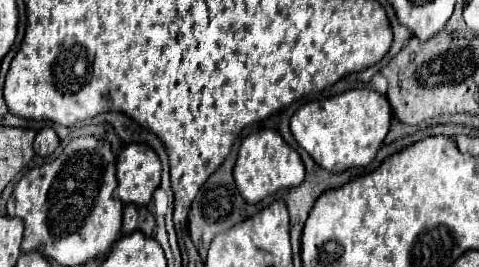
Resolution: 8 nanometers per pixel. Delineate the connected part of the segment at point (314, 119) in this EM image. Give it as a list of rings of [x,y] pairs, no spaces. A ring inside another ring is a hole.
[[[352,89],[300,107],[290,119],[290,131],[316,165],[330,173],[342,173],[350,167],[366,167],[376,157],[390,121],[392,111],[384,95],[372,89]]]

